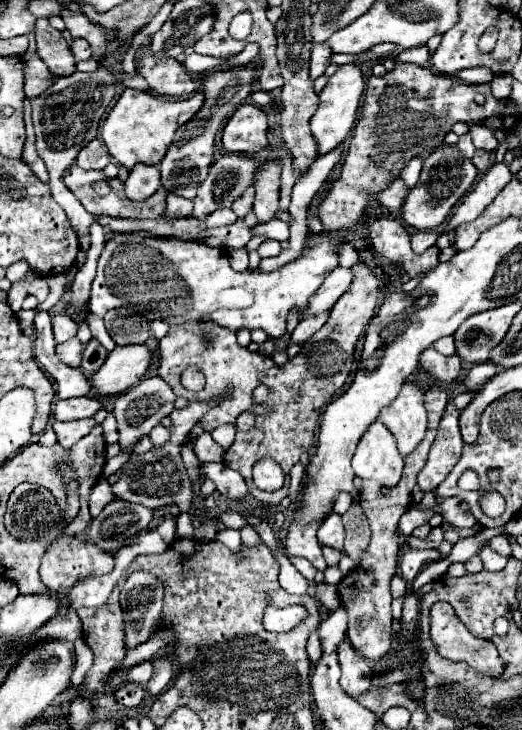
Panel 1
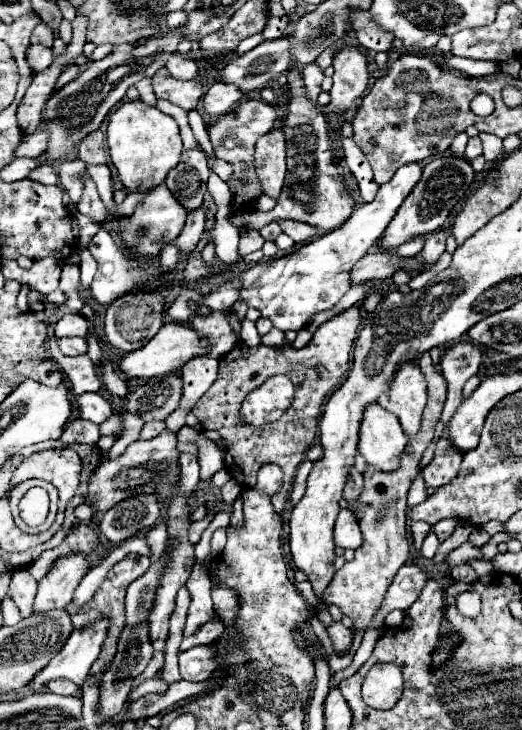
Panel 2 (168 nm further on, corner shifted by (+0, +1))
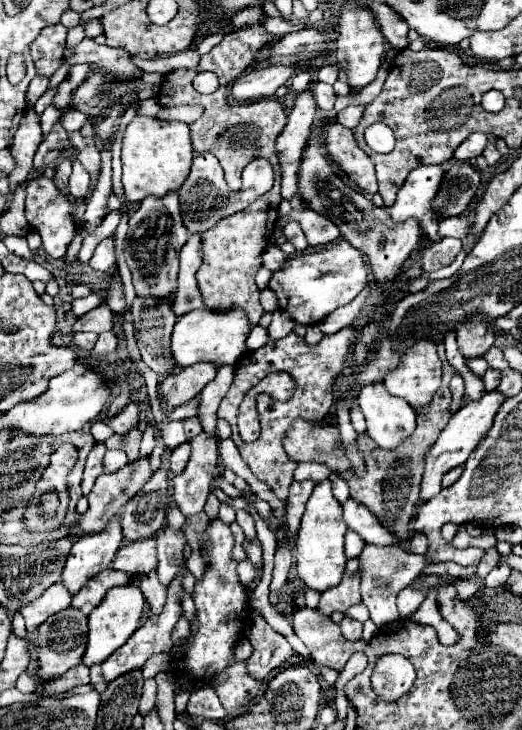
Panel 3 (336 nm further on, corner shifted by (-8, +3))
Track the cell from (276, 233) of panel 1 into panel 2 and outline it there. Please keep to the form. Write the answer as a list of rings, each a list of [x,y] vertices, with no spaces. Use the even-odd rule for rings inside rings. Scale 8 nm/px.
[[[291,219],[286,221],[287,231],[283,231],[285,234],[289,235],[295,243],[307,243],[311,241],[313,237],[319,235],[319,231],[313,227],[313,225],[307,225],[307,223],[299,223],[299,221],[291,221]]]

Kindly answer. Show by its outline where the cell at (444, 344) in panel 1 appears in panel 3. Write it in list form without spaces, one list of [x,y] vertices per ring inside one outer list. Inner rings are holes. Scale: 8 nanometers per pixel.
[[[453,375],[451,381],[449,381],[449,389],[451,389],[451,395],[453,395],[453,403],[449,407],[451,413],[455,413],[459,407],[461,407],[461,397],[463,397],[463,378],[461,375]]]

